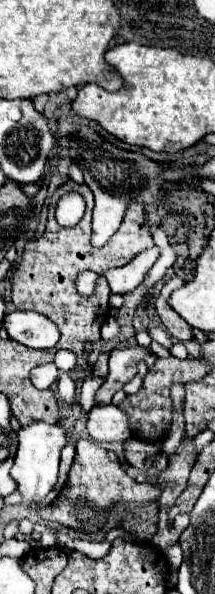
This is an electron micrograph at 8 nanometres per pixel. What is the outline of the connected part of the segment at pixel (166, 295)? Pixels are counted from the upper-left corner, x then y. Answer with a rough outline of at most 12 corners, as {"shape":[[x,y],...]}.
{"shape":[[170,279],[156,299],[156,313],[168,333],[192,339],[188,323],[168,305],[170,293],[186,281]]}

